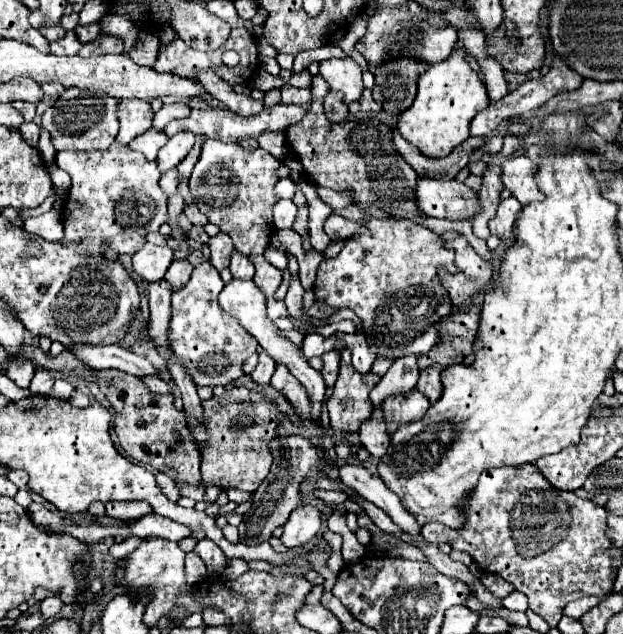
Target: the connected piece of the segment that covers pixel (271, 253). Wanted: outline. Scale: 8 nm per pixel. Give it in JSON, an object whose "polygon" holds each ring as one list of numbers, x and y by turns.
{"polygon":[[274,248,266,250,266,260,272,266,276,266,278,270,286,270,286,266,288,266,288,256,284,252,280,252,280,250,274,250]]}

